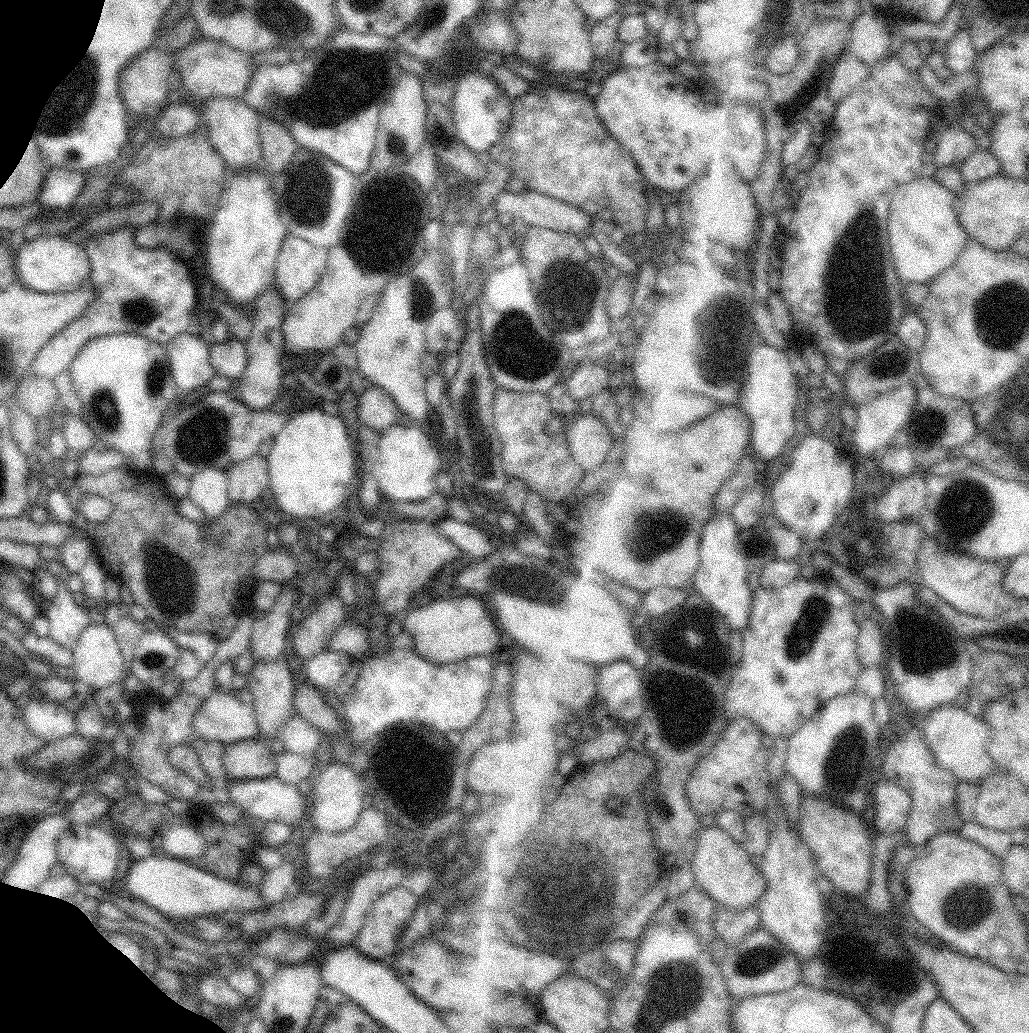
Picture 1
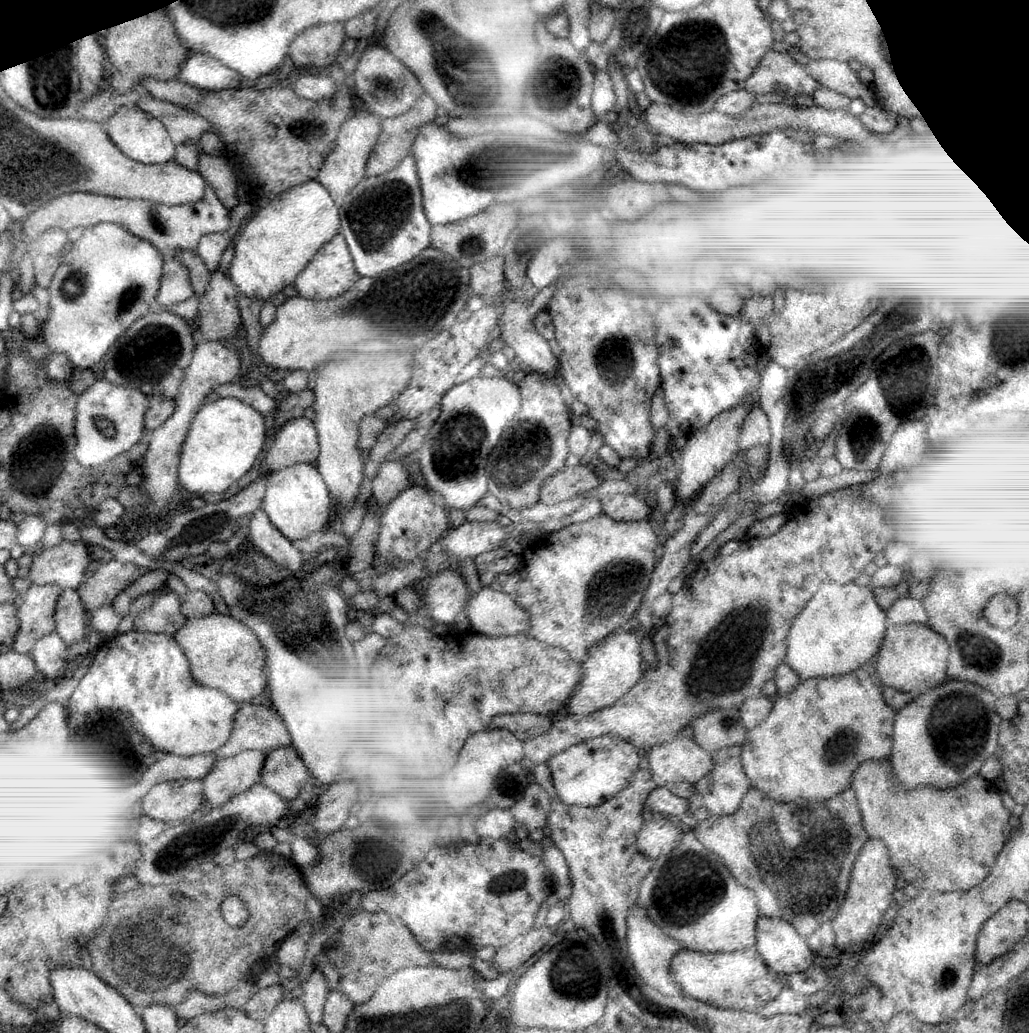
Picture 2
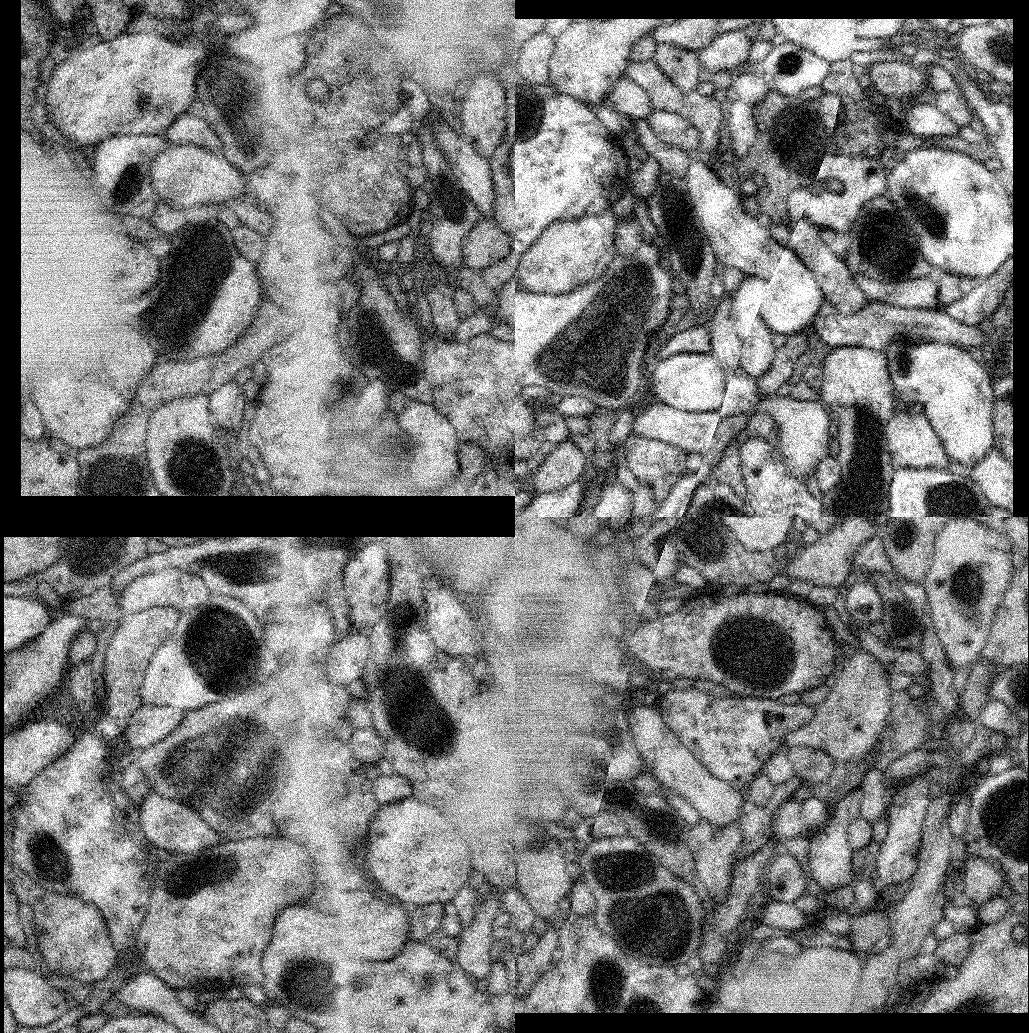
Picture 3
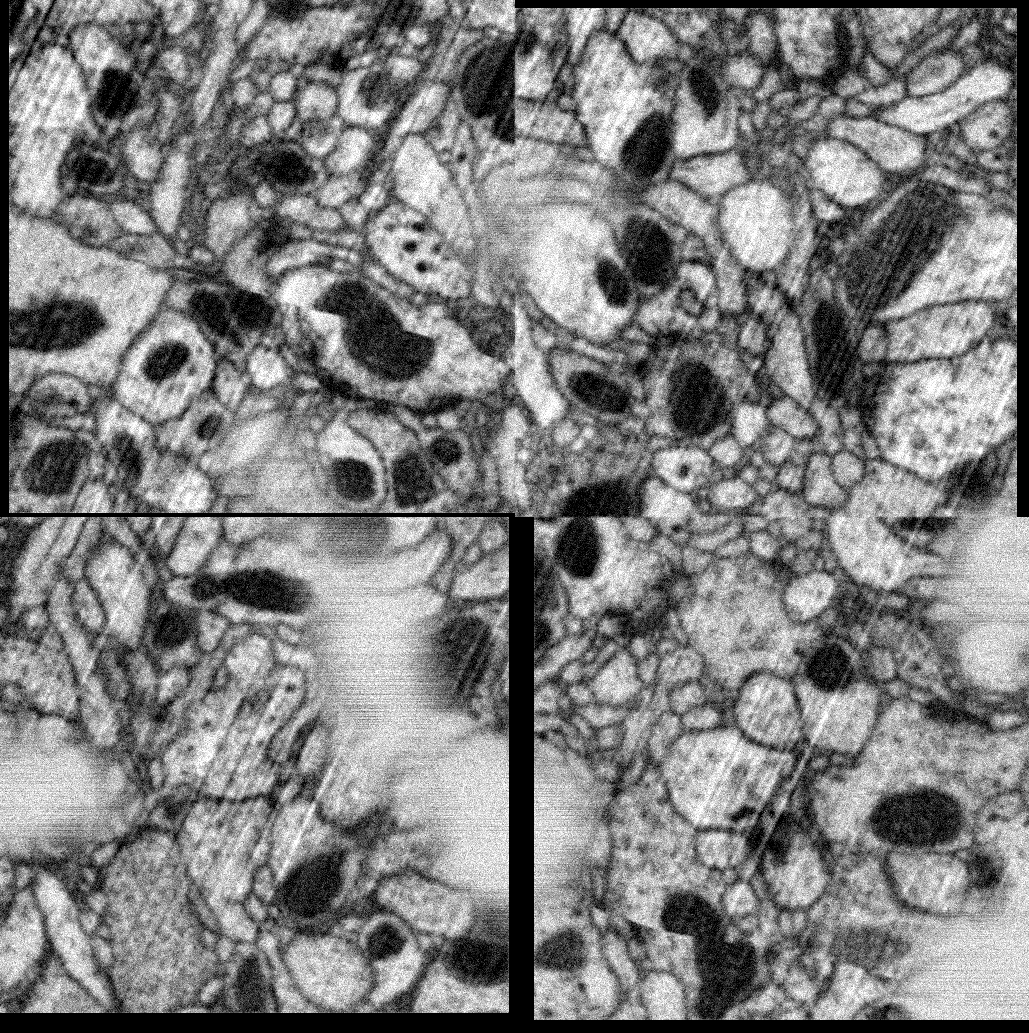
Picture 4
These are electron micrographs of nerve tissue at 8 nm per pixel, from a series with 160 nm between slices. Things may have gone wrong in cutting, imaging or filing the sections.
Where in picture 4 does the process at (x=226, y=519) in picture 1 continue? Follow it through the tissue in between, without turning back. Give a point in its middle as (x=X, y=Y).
(x=692, y=387)

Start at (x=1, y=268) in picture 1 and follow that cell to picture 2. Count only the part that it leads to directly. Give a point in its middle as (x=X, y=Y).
(x=88, y=53)

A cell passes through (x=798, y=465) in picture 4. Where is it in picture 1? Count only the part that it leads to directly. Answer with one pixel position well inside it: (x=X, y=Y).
(x=246, y=759)

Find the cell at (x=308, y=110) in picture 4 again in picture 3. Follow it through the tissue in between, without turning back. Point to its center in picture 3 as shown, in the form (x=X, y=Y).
(x=830, y=861)

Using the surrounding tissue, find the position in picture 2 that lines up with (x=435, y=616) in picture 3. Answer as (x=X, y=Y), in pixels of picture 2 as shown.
(x=601, y=695)

